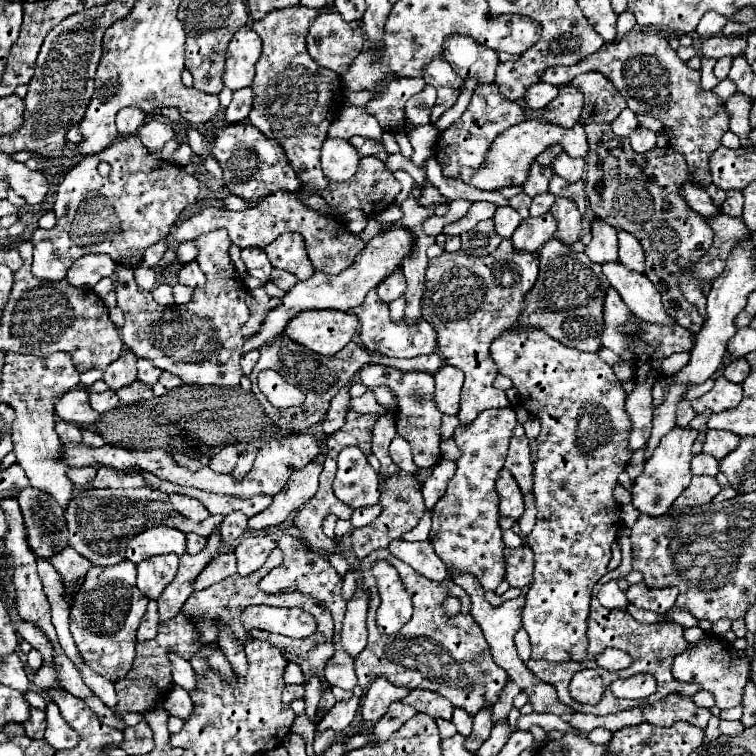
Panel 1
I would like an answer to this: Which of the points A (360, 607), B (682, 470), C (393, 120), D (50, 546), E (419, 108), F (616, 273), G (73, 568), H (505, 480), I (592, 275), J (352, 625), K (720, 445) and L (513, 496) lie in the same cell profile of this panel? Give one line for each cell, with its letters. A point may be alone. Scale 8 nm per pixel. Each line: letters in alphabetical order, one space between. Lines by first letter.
A J
B
C
D
E
F
G
H L
I
K

